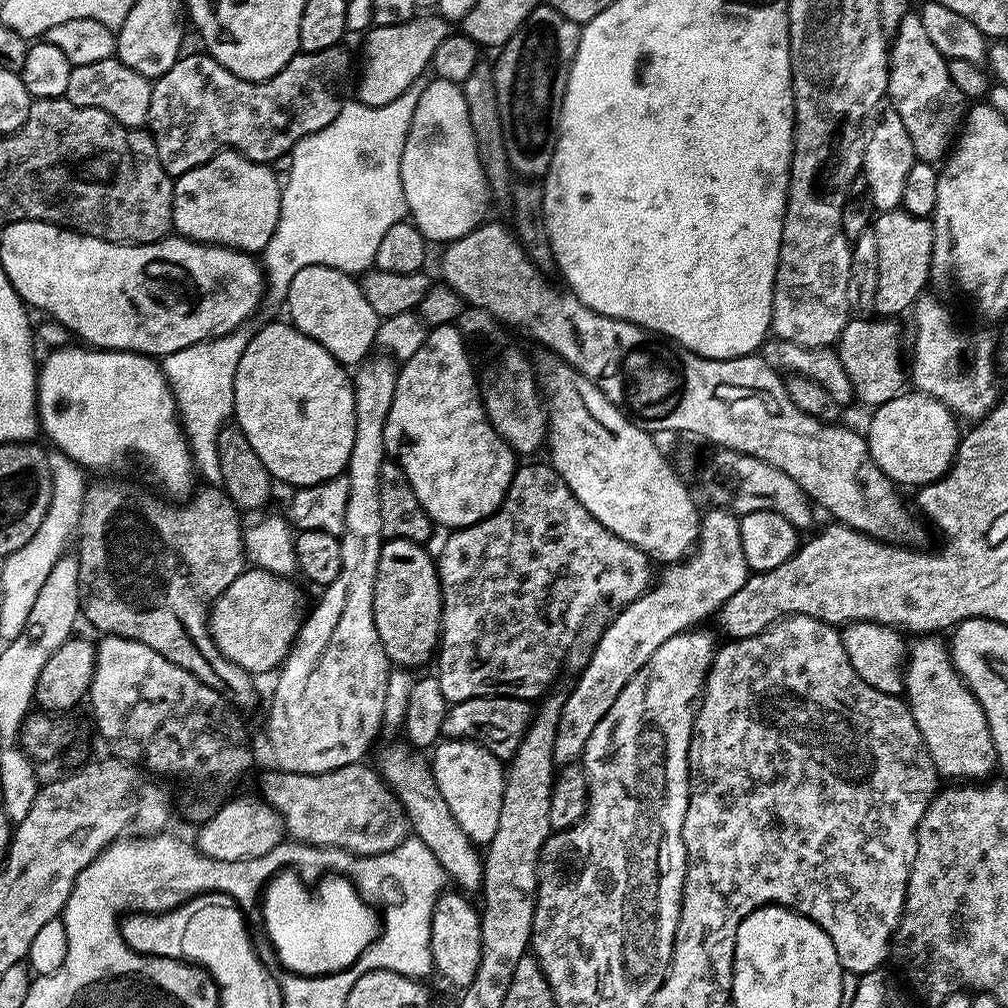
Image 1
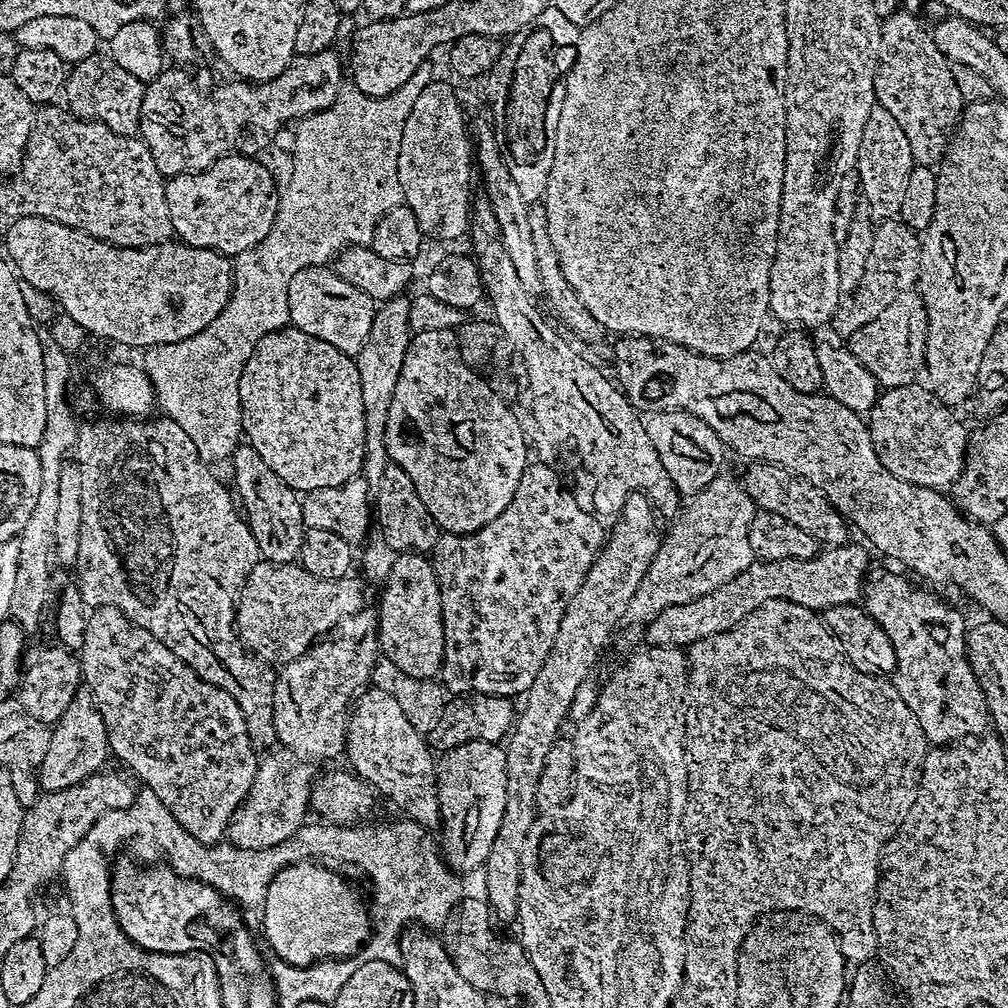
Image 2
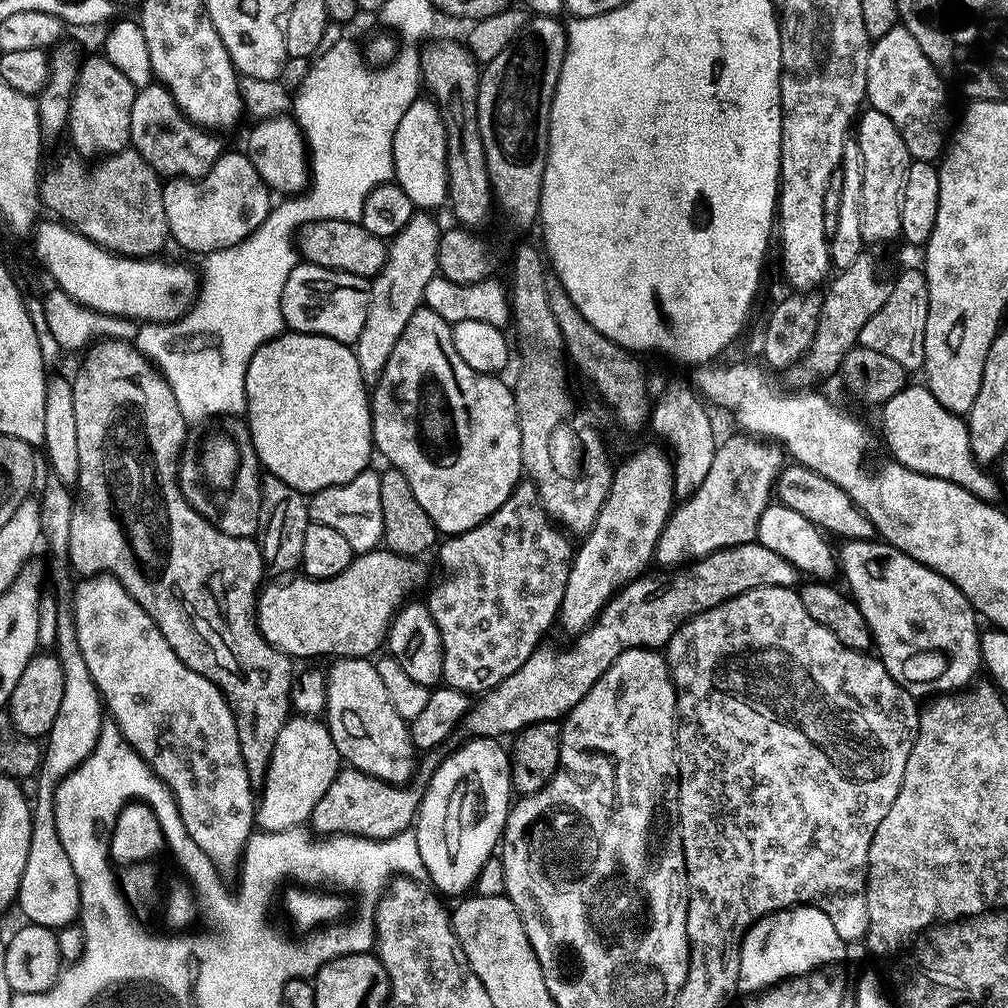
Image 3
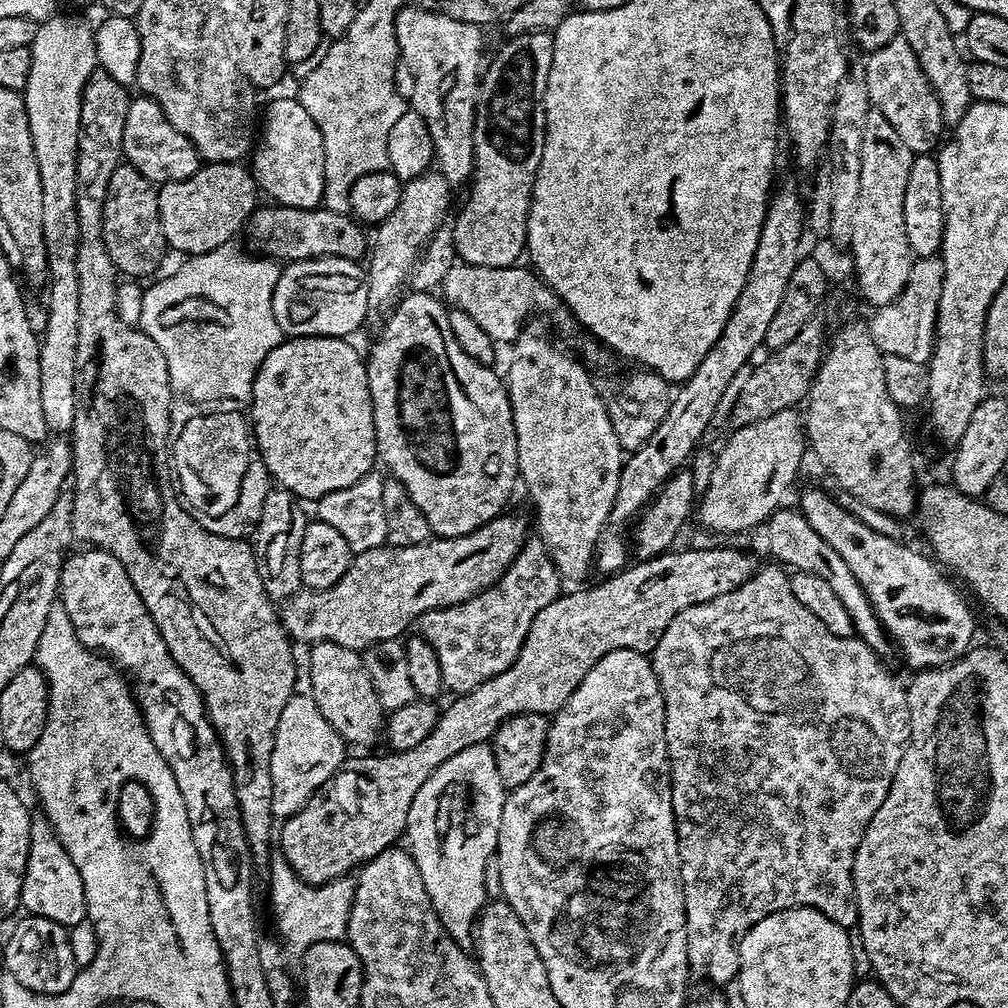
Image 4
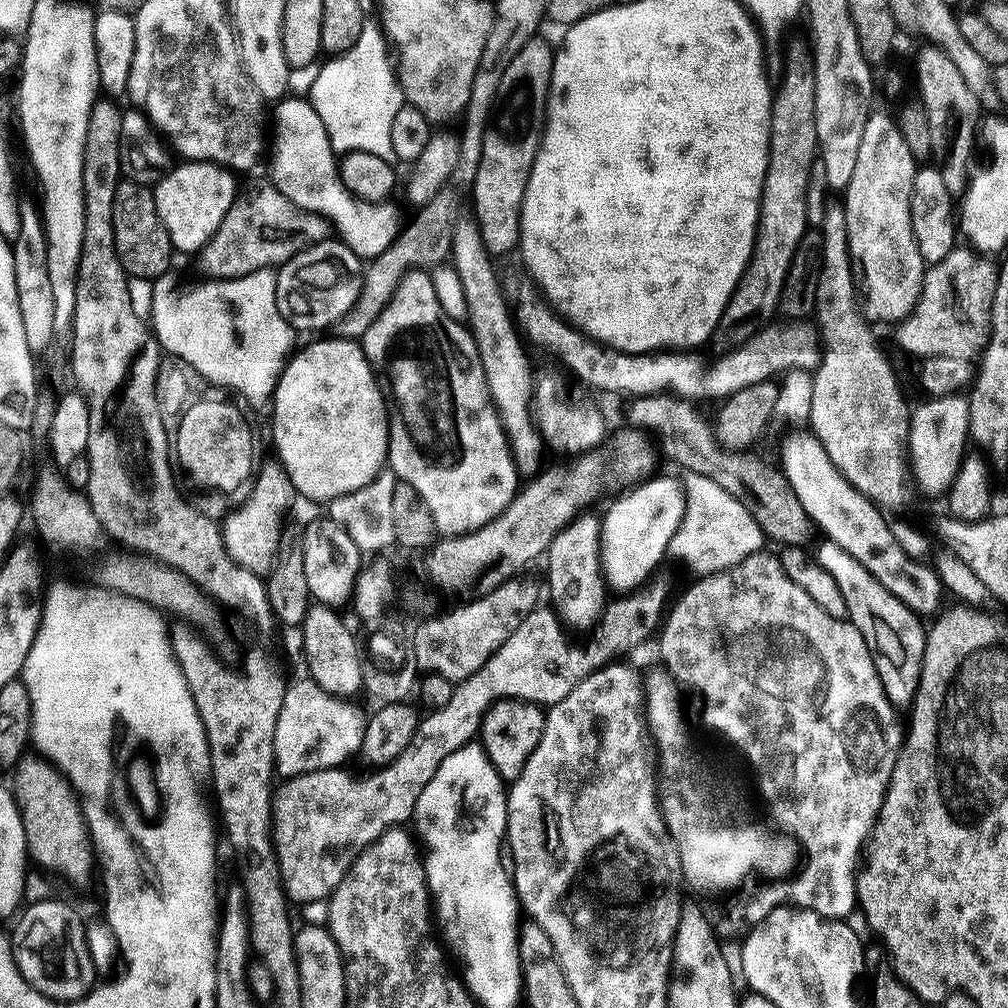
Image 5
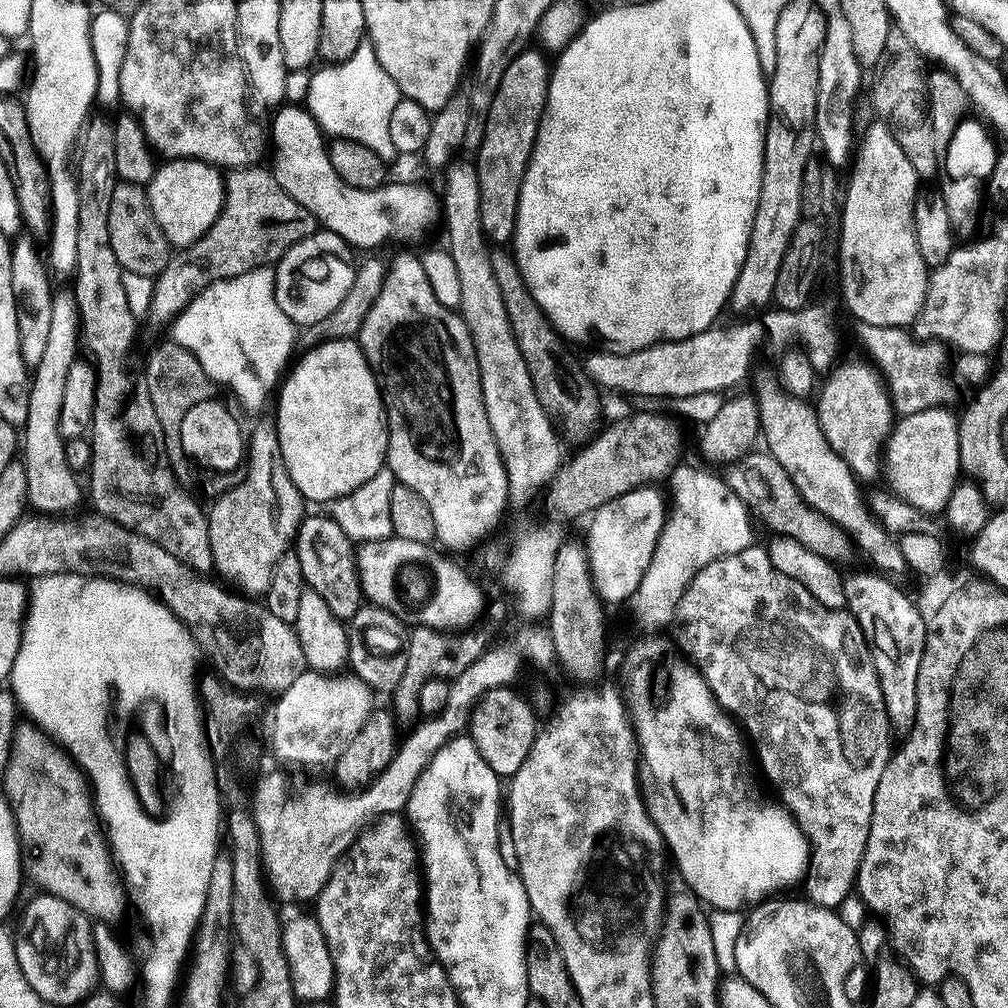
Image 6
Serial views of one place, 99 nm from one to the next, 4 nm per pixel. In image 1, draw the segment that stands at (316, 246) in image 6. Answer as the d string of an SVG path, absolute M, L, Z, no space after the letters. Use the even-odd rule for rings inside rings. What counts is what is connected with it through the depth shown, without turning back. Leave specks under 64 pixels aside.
M306 266L294 274L288 287L287 319L293 328L314 338L338 363L359 366L369 359L382 317L366 302L359 283L349 273L326 266Z

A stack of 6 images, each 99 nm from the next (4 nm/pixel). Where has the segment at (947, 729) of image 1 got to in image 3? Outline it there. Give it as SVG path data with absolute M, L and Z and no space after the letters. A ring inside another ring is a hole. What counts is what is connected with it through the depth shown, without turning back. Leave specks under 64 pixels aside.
M846 540L839 546L838 564L848 583L847 591L856 601L858 610L862 610L866 626L870 626L878 659L886 666L890 678L917 698L955 694L969 687L977 679L976 671L982 668L981 629L976 628L978 613L972 603L949 580L942 578L942 574L914 562L914 558L902 554L902 550L894 546L872 540Z

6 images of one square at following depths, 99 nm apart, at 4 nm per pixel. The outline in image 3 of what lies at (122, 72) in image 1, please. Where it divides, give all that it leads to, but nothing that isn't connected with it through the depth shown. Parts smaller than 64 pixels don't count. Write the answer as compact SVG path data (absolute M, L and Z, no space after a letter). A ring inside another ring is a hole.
M102 54L79 61L76 84L69 102L66 136L72 139L75 155L81 158L103 158L123 152L131 145L130 110L134 110L137 88L130 78Z

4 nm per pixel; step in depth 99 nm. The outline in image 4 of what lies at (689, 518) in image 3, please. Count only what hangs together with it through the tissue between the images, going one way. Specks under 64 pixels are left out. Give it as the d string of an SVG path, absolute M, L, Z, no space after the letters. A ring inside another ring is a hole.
M787 408L786 410L778 410L778 414L770 414L770 418L762 418L762 422L754 422L747 424L741 428L736 428L733 431L733 436L729 438L724 444L724 449L716 456L716 465L712 468L712 473L708 476L708 489L704 492L704 501L699 501L698 512L700 508L700 520L709 528L710 531L718 532L748 532L751 528L756 528L765 523L768 517L773 512L781 507L784 495L788 492L788 487L796 480L796 471L800 468L800 463L804 460L804 448L806 452L806 435L805 435L805 421L802 419L801 413L796 408Z

